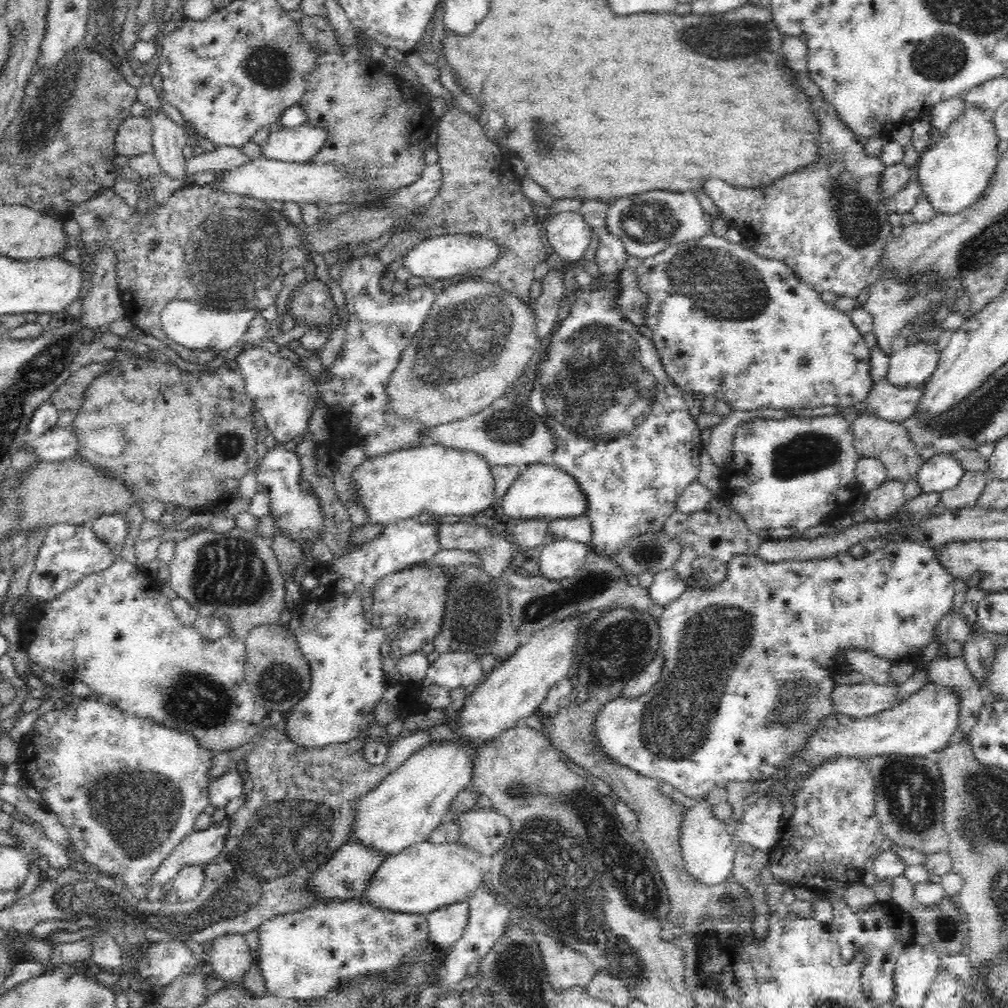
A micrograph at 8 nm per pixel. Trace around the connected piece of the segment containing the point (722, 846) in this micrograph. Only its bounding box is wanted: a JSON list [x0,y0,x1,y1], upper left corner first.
[679,798,737,885]

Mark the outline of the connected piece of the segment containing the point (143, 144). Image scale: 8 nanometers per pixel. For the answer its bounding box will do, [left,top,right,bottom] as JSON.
[116,116,154,157]

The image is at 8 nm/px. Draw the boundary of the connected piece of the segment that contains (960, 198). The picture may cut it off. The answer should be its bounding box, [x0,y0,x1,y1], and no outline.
[914,104,998,215]

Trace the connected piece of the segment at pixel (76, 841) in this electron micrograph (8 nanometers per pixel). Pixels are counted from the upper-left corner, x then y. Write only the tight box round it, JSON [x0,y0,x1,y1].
[18,696,214,899]

